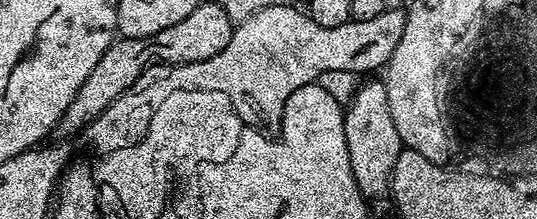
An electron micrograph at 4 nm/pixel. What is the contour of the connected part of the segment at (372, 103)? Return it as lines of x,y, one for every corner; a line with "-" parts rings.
368,78
357,87
344,108
344,129
346,130
346,150
350,150
350,170
354,170
354,182
366,198
380,196
389,191
392,183
394,162
398,162
402,145
398,138
398,129
394,127
394,118
390,118
390,106
386,98
386,86
383,79

